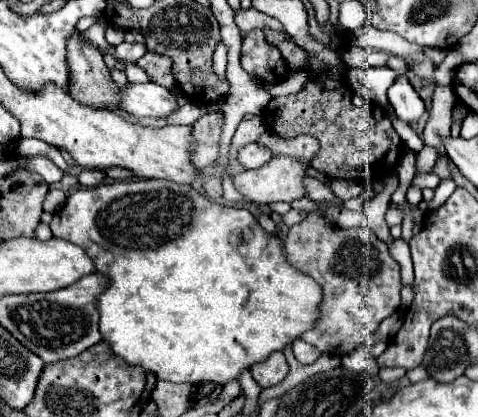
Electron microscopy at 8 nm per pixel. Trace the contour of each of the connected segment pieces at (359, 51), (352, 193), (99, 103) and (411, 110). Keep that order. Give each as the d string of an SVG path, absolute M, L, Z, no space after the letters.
M352 47L350 53L342 53L342 61L348 67L364 67L366 57L368 57L368 49L362 49L362 47Z
M334 179L334 181L330 183L330 189L332 189L332 193L334 193L342 203L348 201L348 199L358 197L358 195L364 191L364 187L358 185L356 181L338 181L338 179Z
M78 29L72 31L72 35L66 39L66 63L68 63L68 93L76 99L82 101L86 105L96 105L96 107L112 107L118 109L116 103L116 95L112 95L112 85L114 81L110 79L110 71L102 59L102 53L98 47L94 47L92 43L88 43L82 33Z
M398 77L396 83L388 89L388 101L394 107L398 119L406 121L408 125L416 125L424 115L424 103L406 77Z

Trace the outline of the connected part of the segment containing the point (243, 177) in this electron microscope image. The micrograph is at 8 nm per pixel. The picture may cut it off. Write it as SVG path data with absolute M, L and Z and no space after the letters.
M274 157L266 165L262 165L260 169L238 173L234 177L234 187L250 203L258 203L258 205L270 205L274 201L288 201L290 203L298 197L304 197L304 187L302 187L302 177L304 175L306 175L304 167L296 159L292 159L292 157Z

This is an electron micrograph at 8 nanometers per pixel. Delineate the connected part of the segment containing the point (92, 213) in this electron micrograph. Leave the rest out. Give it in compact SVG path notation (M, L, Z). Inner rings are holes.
M152 179L152 181L118 181L112 185L98 185L90 189L80 189L72 193L66 203L54 213L50 221L52 237L68 239L74 245L82 247L90 259L94 259L94 267L98 275L104 275L108 279L106 289L96 297L96 309L100 315L100 335L102 343L110 345L110 351L118 357L122 357L128 365L140 365L152 373L156 373L158 379L166 379L172 383L228 383L230 379L236 379L242 369L250 369L254 363L264 361L272 351L282 351L290 341L298 339L300 333L310 329L318 317L318 305L320 305L320 285L316 285L308 275L300 273L298 269L292 269L286 263L286 257L282 261L282 245L280 239L266 233L254 215L240 207L228 207L218 205L204 195L200 195L190 185L178 185L172 181Z

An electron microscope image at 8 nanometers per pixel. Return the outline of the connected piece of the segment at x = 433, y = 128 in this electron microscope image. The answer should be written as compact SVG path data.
M436 89L432 97L432 109L428 123L424 127L424 145L432 145L440 151L440 155L446 155L442 141L450 135L452 126L452 107L456 103L456 97L452 89Z

